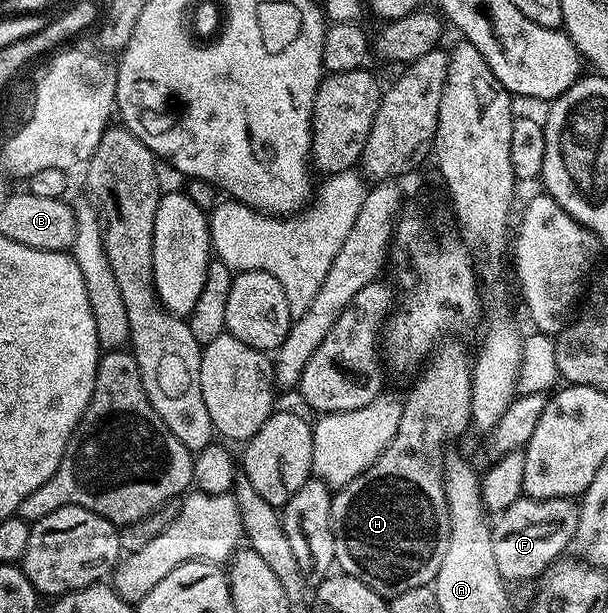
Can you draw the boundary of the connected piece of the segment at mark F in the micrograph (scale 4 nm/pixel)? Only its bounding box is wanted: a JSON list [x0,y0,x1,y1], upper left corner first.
[491,495,578,583]

